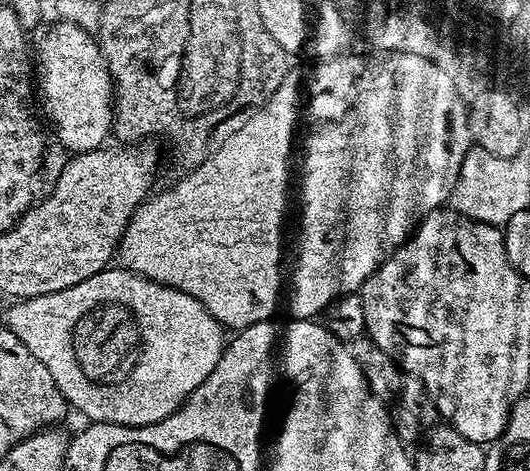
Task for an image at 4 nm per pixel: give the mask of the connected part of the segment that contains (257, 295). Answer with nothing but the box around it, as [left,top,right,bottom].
[117,51,473,333]

